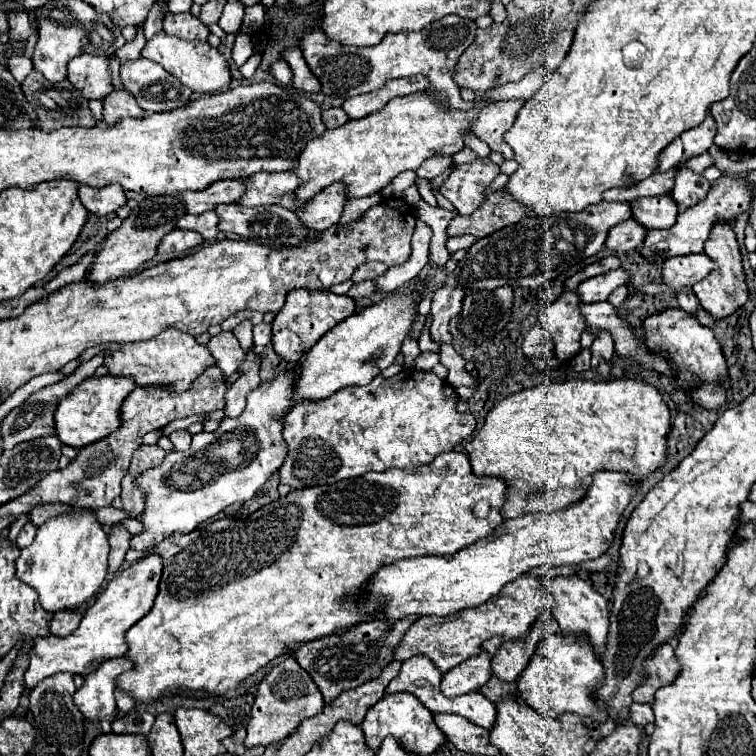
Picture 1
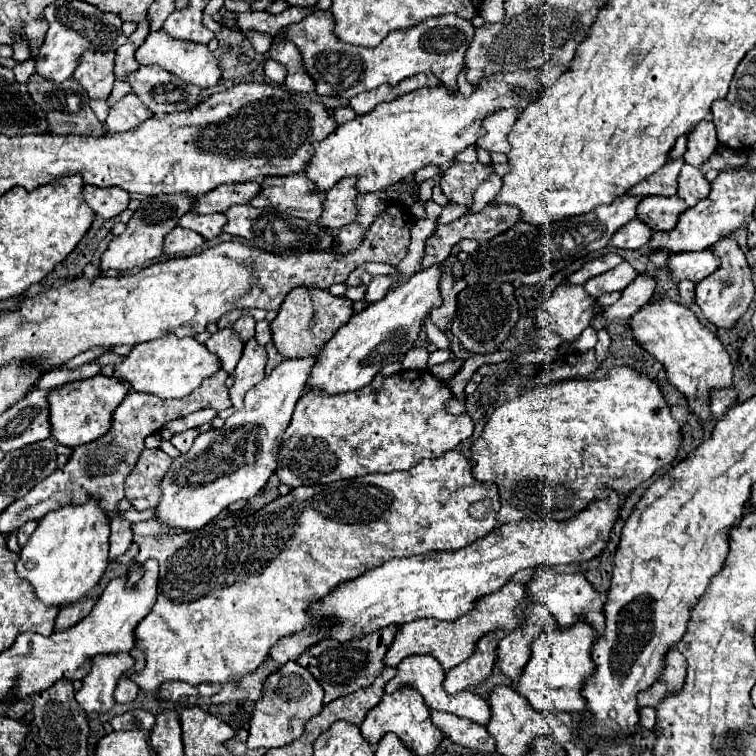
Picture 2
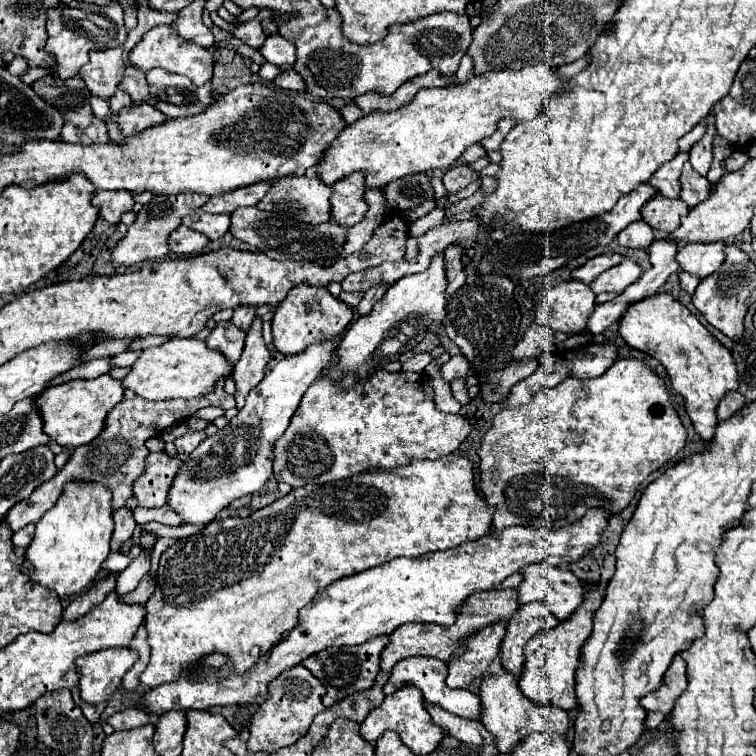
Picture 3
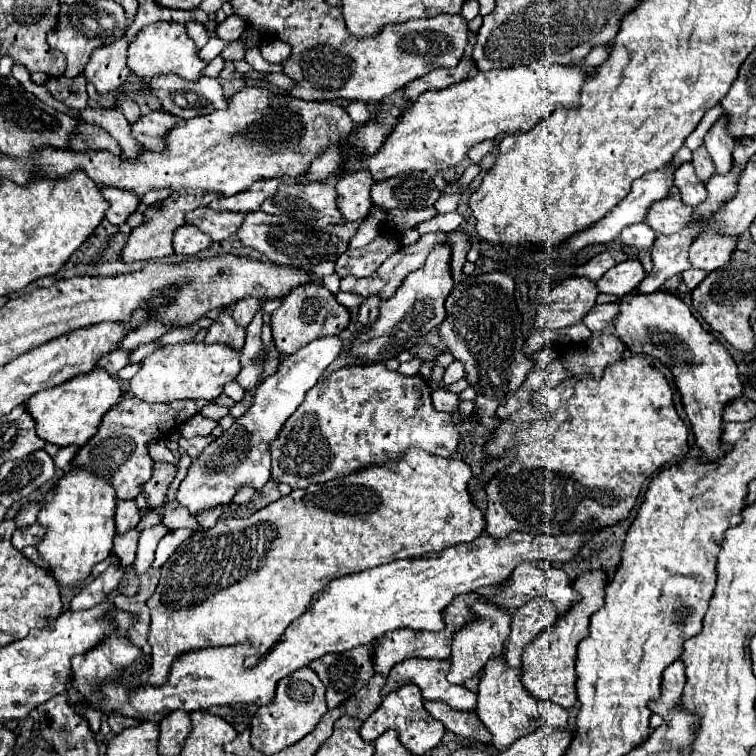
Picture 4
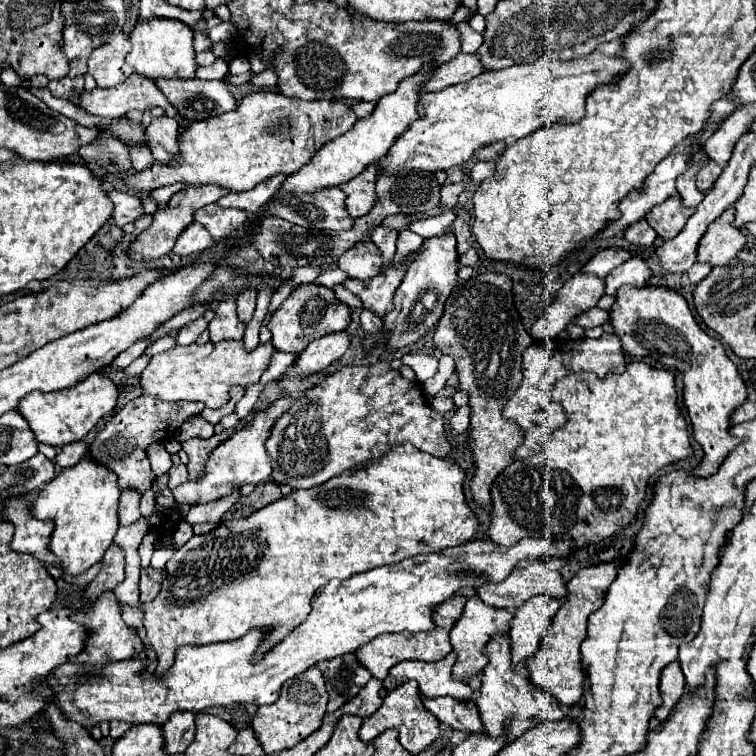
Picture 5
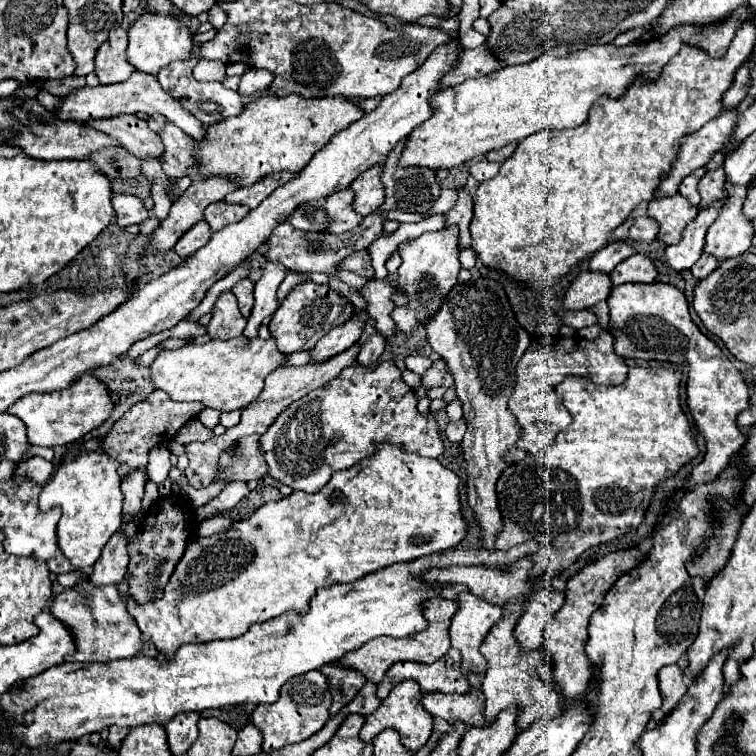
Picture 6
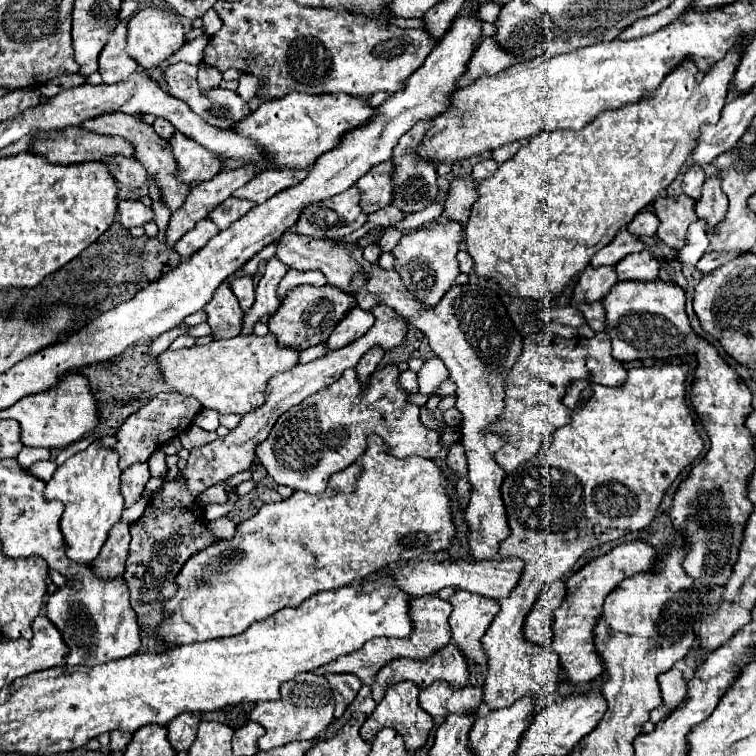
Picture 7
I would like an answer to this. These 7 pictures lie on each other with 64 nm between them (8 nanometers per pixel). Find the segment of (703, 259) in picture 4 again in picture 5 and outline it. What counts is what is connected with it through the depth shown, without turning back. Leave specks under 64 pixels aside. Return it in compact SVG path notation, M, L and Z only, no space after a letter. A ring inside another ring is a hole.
M728 206L722 216L716 218L700 238L700 244L696 248L696 262L722 266L728 264L742 250L746 236L742 234L742 230L732 226L732 220L732 206Z

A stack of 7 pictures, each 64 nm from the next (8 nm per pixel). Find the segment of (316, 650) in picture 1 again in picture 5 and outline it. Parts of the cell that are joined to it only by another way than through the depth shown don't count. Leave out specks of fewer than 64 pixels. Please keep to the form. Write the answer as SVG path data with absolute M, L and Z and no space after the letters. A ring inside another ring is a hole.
M354 652L336 656L332 660L324 660L316 664L326 680L326 690L328 690L328 712L338 710L342 704L352 700L364 684L372 678L368 668L360 664Z

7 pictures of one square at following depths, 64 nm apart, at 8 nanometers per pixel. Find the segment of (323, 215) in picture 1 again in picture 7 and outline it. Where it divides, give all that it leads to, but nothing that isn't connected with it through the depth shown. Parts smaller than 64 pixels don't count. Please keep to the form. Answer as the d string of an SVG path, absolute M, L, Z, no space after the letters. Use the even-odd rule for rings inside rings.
M384 162L374 166L370 172L366 172L358 182L356 188L362 194L360 200L360 208L366 214L372 214L384 206L390 204L392 198L392 180L390 180L390 172L392 172L392 162Z

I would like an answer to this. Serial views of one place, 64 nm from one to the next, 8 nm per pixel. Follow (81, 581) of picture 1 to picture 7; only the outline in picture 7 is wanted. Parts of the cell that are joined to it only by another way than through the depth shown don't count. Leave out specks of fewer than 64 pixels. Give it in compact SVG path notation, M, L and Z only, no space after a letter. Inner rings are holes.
M90 444L88 450L70 456L62 466L58 466L52 480L46 484L44 498L48 502L60 500L64 504L60 530L66 542L66 556L70 560L78 564L92 564L108 538L112 524L120 522L124 510L120 474L122 470L118 468L118 454L110 448Z

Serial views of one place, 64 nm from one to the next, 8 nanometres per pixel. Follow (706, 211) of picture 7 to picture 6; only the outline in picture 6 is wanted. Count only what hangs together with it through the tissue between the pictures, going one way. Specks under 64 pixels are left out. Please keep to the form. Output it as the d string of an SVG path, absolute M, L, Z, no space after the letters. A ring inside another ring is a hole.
M716 168L714 172L706 172L698 184L698 192L702 196L702 202L698 208L704 208L714 200L722 200L724 198L722 184L724 184L724 170L722 168Z

